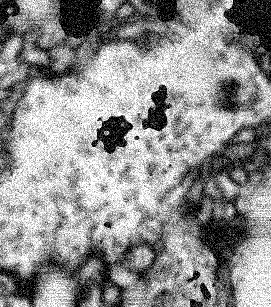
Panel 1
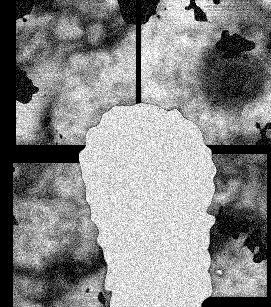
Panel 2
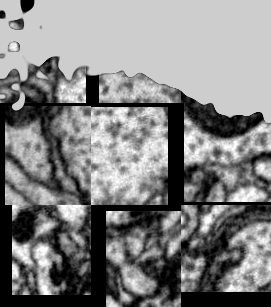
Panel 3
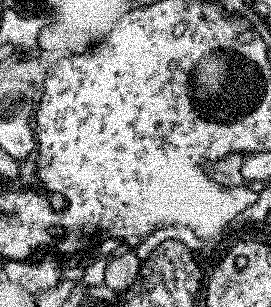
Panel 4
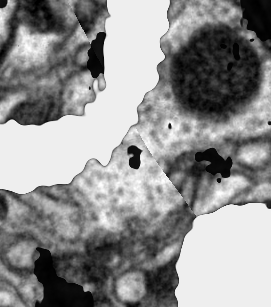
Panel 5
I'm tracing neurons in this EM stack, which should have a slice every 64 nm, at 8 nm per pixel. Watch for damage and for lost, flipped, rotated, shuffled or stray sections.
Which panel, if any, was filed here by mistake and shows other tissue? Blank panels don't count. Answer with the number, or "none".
none

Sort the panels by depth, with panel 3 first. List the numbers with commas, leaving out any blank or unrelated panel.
3, 5, 4, 2, 1

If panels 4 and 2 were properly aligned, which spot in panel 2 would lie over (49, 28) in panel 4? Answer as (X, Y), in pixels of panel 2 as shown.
(65, 19)

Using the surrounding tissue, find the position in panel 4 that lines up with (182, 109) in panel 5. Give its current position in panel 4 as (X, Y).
(192, 123)

